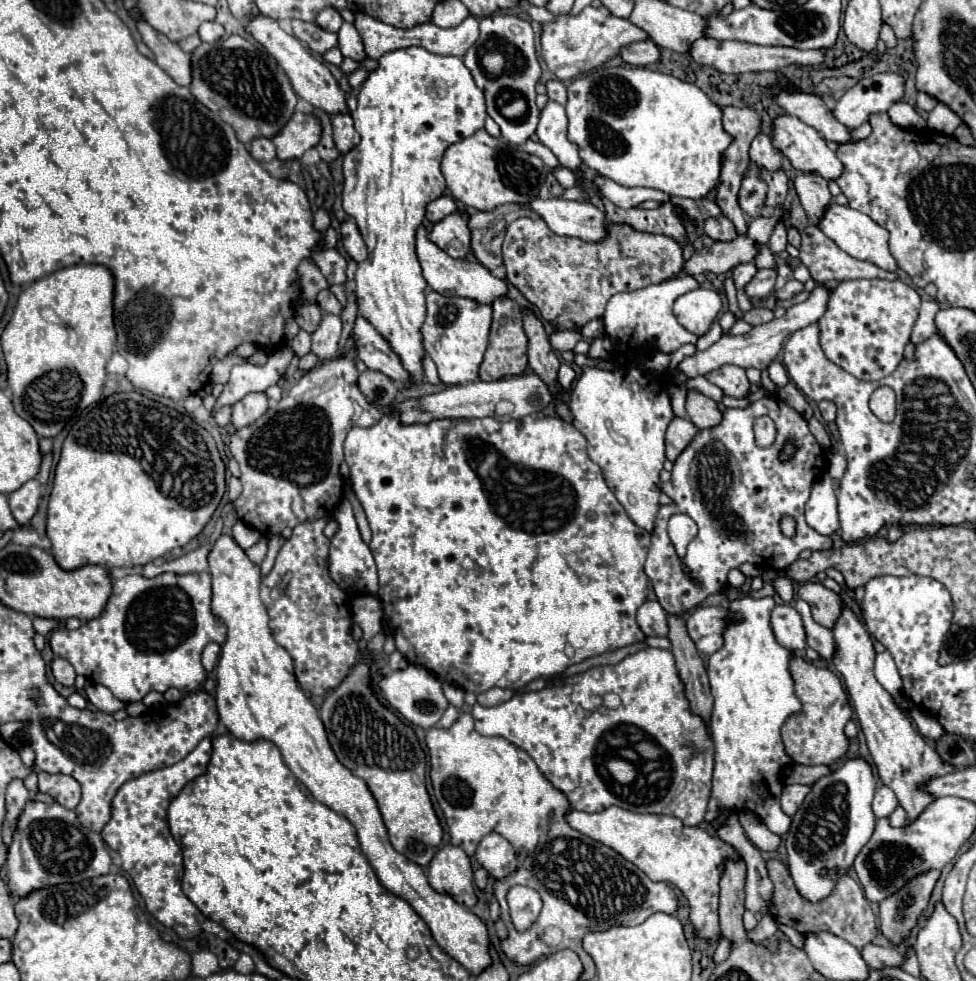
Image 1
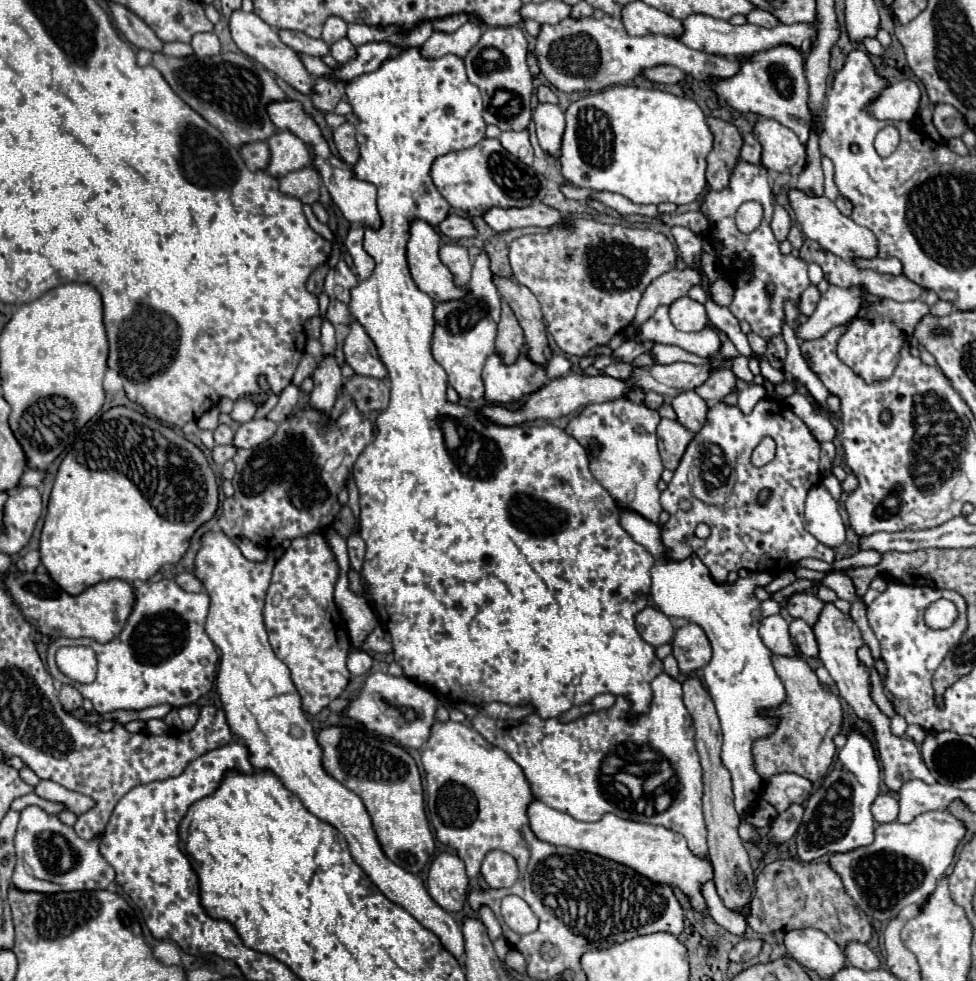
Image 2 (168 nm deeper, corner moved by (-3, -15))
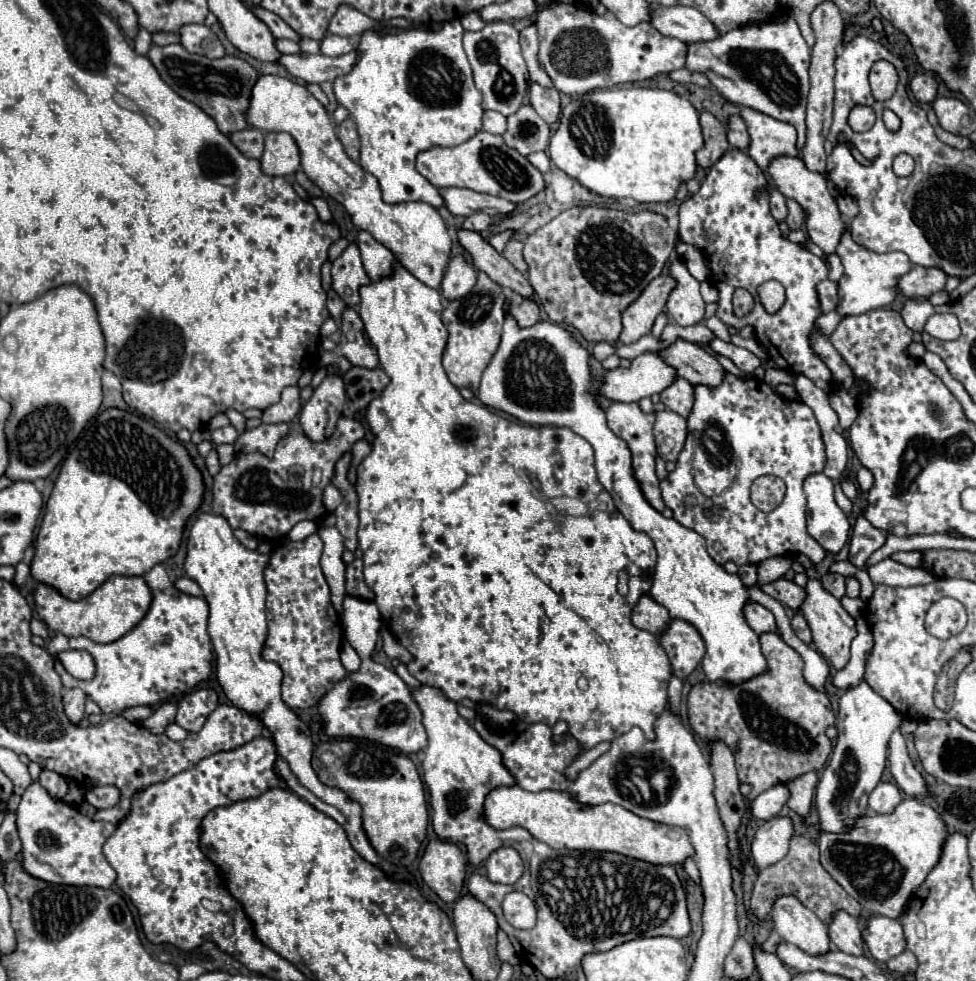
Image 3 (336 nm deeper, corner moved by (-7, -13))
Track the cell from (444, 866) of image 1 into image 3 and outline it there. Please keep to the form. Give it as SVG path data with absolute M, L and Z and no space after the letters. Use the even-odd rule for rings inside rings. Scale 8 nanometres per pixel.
M432 840L420 860L420 874L440 900L456 902L466 880L466 858L456 844Z

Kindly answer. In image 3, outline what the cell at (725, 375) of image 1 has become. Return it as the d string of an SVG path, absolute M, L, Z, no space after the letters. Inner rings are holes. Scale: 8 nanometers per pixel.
M678 340L676 344L672 344L670 348L658 352L658 354L670 366L674 366L678 370L680 378L686 378L688 382L692 382L692 386L704 384L704 386L714 388L714 386L720 386L726 376L726 370L714 358L714 354L692 342Z

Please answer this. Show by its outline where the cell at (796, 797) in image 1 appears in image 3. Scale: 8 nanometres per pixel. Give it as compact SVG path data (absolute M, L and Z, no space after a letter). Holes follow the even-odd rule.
M776 816L764 822L752 840L752 858L758 870L782 860L788 854L792 836L794 822L790 816Z

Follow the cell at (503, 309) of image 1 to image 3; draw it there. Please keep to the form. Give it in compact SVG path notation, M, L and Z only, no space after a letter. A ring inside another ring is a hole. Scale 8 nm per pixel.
M510 294L508 314L518 322L520 328L530 328L540 320L540 310L534 300L520 298L520 294Z

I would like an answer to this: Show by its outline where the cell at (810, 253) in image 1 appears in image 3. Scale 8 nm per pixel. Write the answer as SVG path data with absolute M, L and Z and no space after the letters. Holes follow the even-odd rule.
M914 266L908 274L898 278L898 288L900 294L912 300L928 298L934 292L940 292L944 288L946 274L940 268L924 268L924 266Z

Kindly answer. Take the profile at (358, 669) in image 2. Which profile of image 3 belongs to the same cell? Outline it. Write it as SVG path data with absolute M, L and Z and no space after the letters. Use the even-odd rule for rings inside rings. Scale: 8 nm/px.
M346 644L342 646L342 652L340 652L340 658L342 658L342 664L348 672L356 672L360 668L360 656L354 652L354 650L346 650Z

